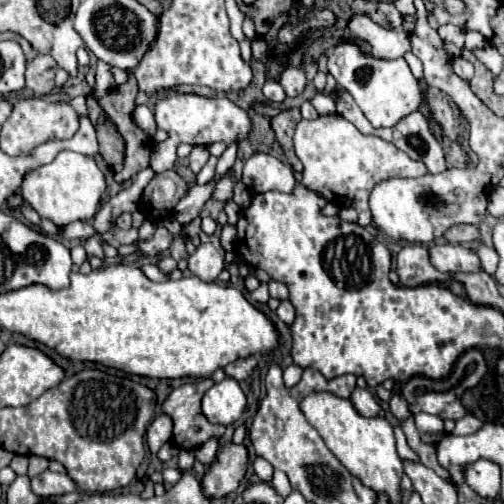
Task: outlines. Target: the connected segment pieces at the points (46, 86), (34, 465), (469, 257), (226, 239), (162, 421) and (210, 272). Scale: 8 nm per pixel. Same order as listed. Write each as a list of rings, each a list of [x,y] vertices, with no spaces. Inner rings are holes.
[[[37,54],[29,64],[27,64],[27,88],[35,92],[35,96],[47,96],[53,90],[53,78],[55,78],[57,62],[53,60],[51,54]]]
[[[29,456],[29,478],[33,478],[35,474],[41,474],[49,468],[49,460],[41,458],[41,456]]]
[[[435,244],[429,248],[429,254],[431,254],[433,266],[443,272],[477,272],[481,268],[481,262],[477,266],[477,252],[461,244]]]
[[[225,224],[225,226],[221,228],[221,246],[223,246],[227,252],[233,252],[233,250],[235,250],[235,236],[237,236],[235,226]]]
[[[159,414],[147,428],[147,434],[145,434],[145,440],[147,440],[147,448],[151,454],[157,454],[159,448],[169,442],[171,438],[171,428],[173,428],[173,422],[171,418],[167,418],[165,414]]]
[[[211,242],[197,246],[195,254],[189,256],[191,274],[201,278],[203,282],[215,282],[223,270],[223,264],[225,264],[223,254]]]

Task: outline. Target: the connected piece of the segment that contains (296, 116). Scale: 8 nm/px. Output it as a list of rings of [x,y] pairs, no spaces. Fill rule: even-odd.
[[[289,108],[289,110],[281,112],[279,116],[271,118],[271,126],[273,126],[275,134],[277,134],[277,140],[279,140],[281,148],[283,148],[283,152],[285,152],[285,156],[287,156],[287,162],[297,172],[303,170],[303,164],[299,162],[299,158],[293,152],[293,132],[295,132],[295,126],[297,126],[299,120],[301,120],[299,108]]]

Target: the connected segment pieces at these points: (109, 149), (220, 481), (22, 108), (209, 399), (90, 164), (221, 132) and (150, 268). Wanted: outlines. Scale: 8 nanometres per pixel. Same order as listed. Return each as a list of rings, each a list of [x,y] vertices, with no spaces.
[[[87,96],[87,106],[89,106],[89,120],[93,122],[97,130],[97,140],[99,140],[99,152],[105,158],[107,164],[113,166],[115,172],[123,168],[123,154],[125,154],[125,140],[117,132],[115,124],[107,118],[103,112],[99,100],[93,96]]]
[[[227,444],[219,456],[217,462],[211,466],[211,472],[203,476],[203,492],[213,498],[213,496],[225,496],[233,492],[243,474],[245,474],[245,464],[247,464],[247,450],[245,446],[237,444]]]
[[[27,98],[13,106],[9,120],[3,124],[1,130],[1,150],[9,156],[29,156],[33,148],[49,140],[69,140],[79,130],[79,116],[71,108],[69,102],[57,100],[47,102],[43,98]]]
[[[225,378],[219,384],[213,384],[211,390],[203,396],[203,414],[213,424],[233,424],[245,410],[245,394],[239,388],[239,382]]]
[[[59,152],[47,166],[31,170],[23,180],[23,198],[39,212],[41,218],[51,220],[57,226],[71,224],[75,220],[87,222],[95,216],[101,196],[105,192],[105,176],[97,168],[93,158],[77,152]]]
[[[177,94],[177,96],[161,98],[155,106],[155,120],[157,120],[157,128],[161,128],[169,134],[167,140],[157,143],[153,148],[149,166],[155,172],[165,172],[165,170],[174,168],[177,152],[173,152],[173,150],[183,142],[193,144],[193,146],[197,146],[197,144],[209,146],[213,142],[229,144],[233,140],[245,138],[251,128],[251,120],[249,120],[247,112],[241,110],[239,106],[235,106],[231,100],[205,98],[205,96],[197,96],[197,94]]]
[[[145,264],[145,266],[141,266],[141,270],[143,270],[143,274],[145,274],[149,280],[153,280],[153,282],[167,282],[167,280],[169,280],[169,274],[161,272],[157,264]]]

